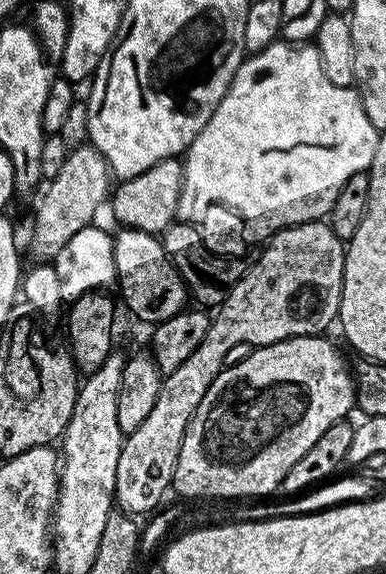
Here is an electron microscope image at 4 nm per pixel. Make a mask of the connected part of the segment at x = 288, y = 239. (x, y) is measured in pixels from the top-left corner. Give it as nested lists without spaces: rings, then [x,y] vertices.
[[[329,221],[305,222],[299,226],[279,230],[263,246],[266,247],[263,248],[262,255],[255,262],[249,263],[246,275],[231,288],[221,306],[217,307],[216,313],[210,319],[208,336],[200,340],[200,348],[196,348],[196,352],[192,352],[192,356],[188,356],[188,360],[184,360],[180,368],[163,377],[160,396],[156,396],[156,405],[152,408],[152,413],[145,418],[144,424],[140,424],[140,428],[136,428],[136,432],[125,435],[120,452],[120,464],[116,464],[114,489],[114,500],[119,511],[131,516],[150,516],[163,505],[162,497],[165,496],[166,490],[168,494],[174,481],[174,469],[180,456],[184,432],[196,408],[200,408],[204,392],[208,392],[214,377],[223,370],[224,355],[235,344],[248,344],[252,348],[257,348],[305,334],[318,336],[326,332],[330,325],[335,325],[338,305],[342,299],[346,248],[343,239],[338,238],[336,232],[332,232]]]

